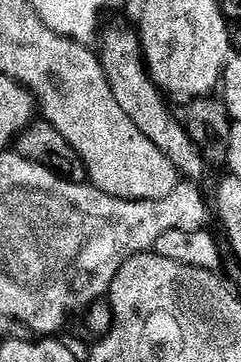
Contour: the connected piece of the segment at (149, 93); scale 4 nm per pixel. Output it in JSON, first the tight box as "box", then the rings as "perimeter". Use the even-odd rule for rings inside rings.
{"box":[99,24,207,182],"perimeter":[[[106,24],[99,34],[99,60],[103,69],[103,75],[107,77],[107,83],[111,87],[111,95],[115,95],[115,103],[123,109],[123,115],[171,159],[171,163],[177,169],[182,178],[190,182],[200,182],[200,177],[207,170],[205,156],[199,151],[199,147],[187,135],[182,127],[176,112],[165,106],[166,98],[154,81],[149,77],[145,68],[145,54],[141,51],[141,38],[136,28],[128,24],[109,25]],[[165,100],[165,101],[164,101]]]}

